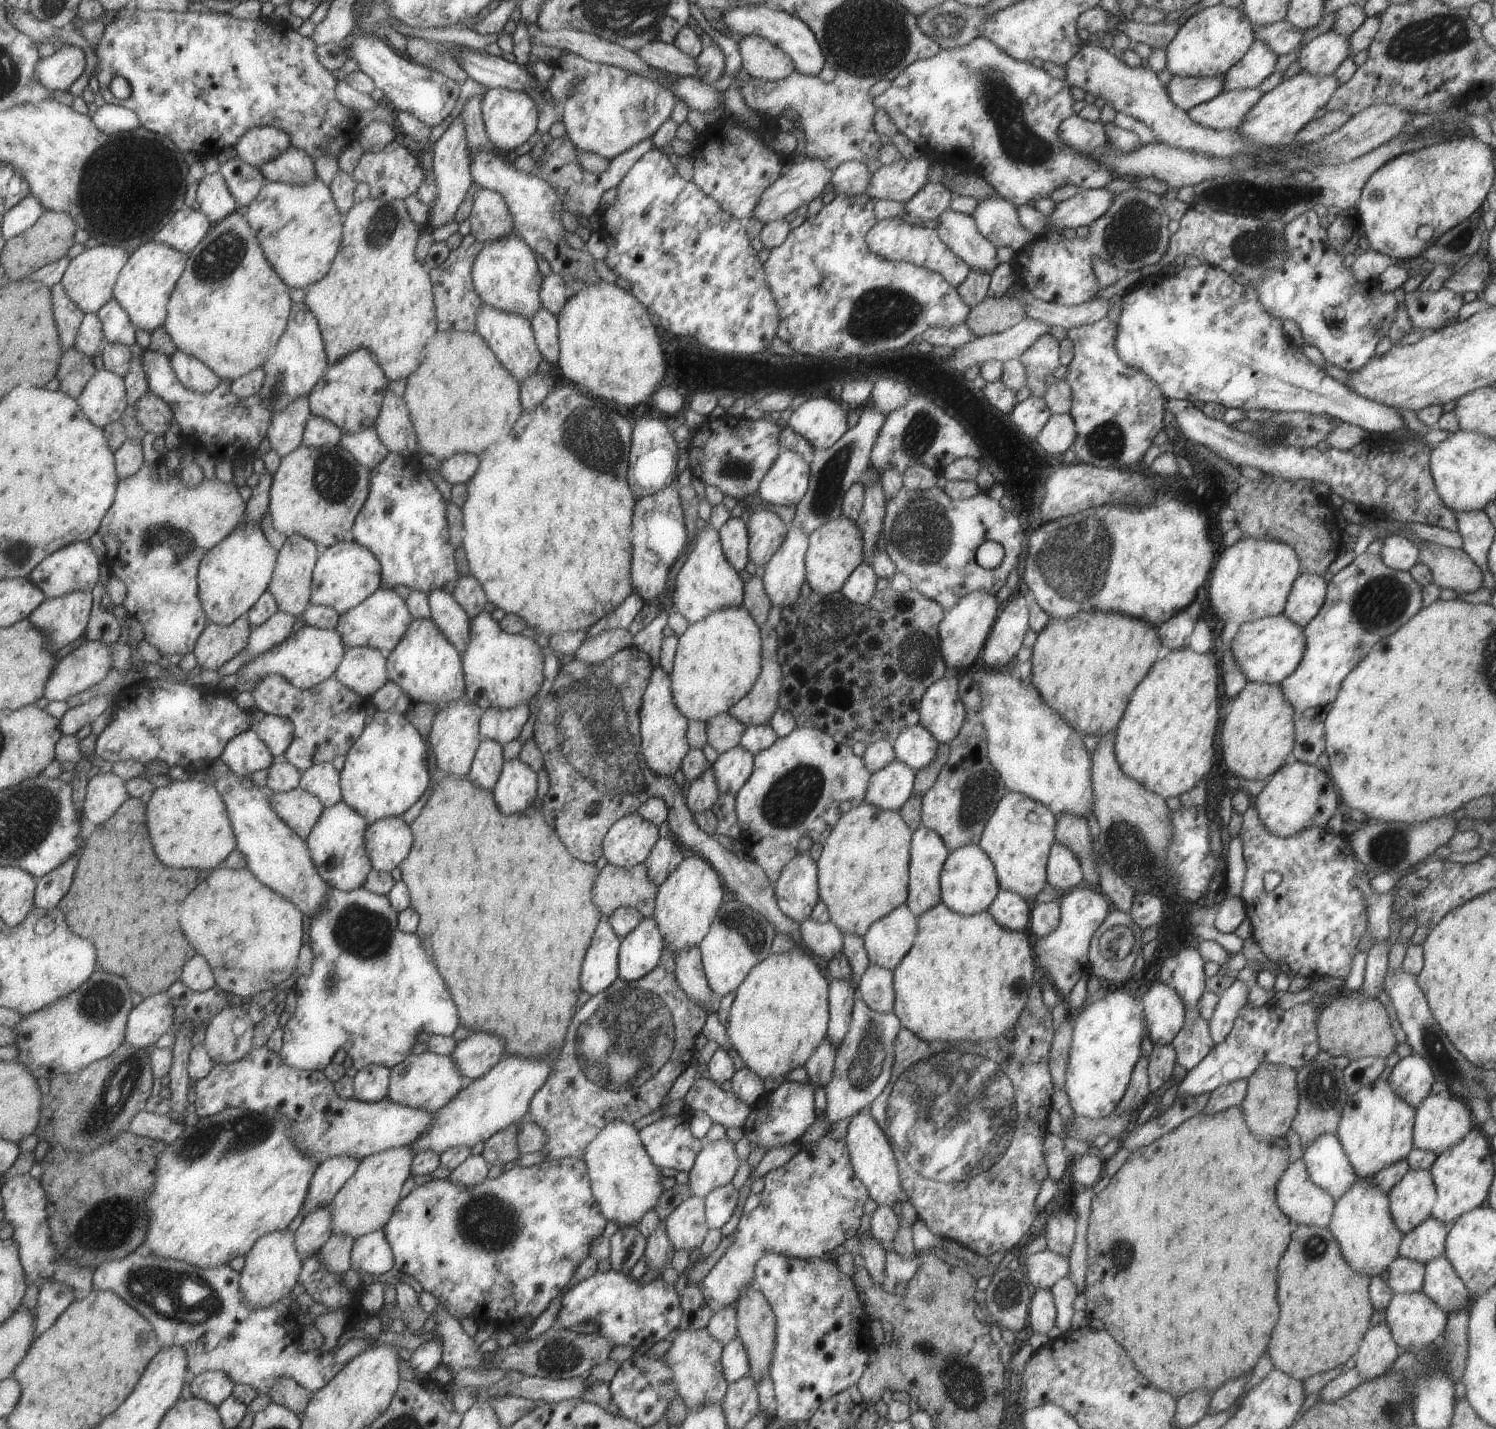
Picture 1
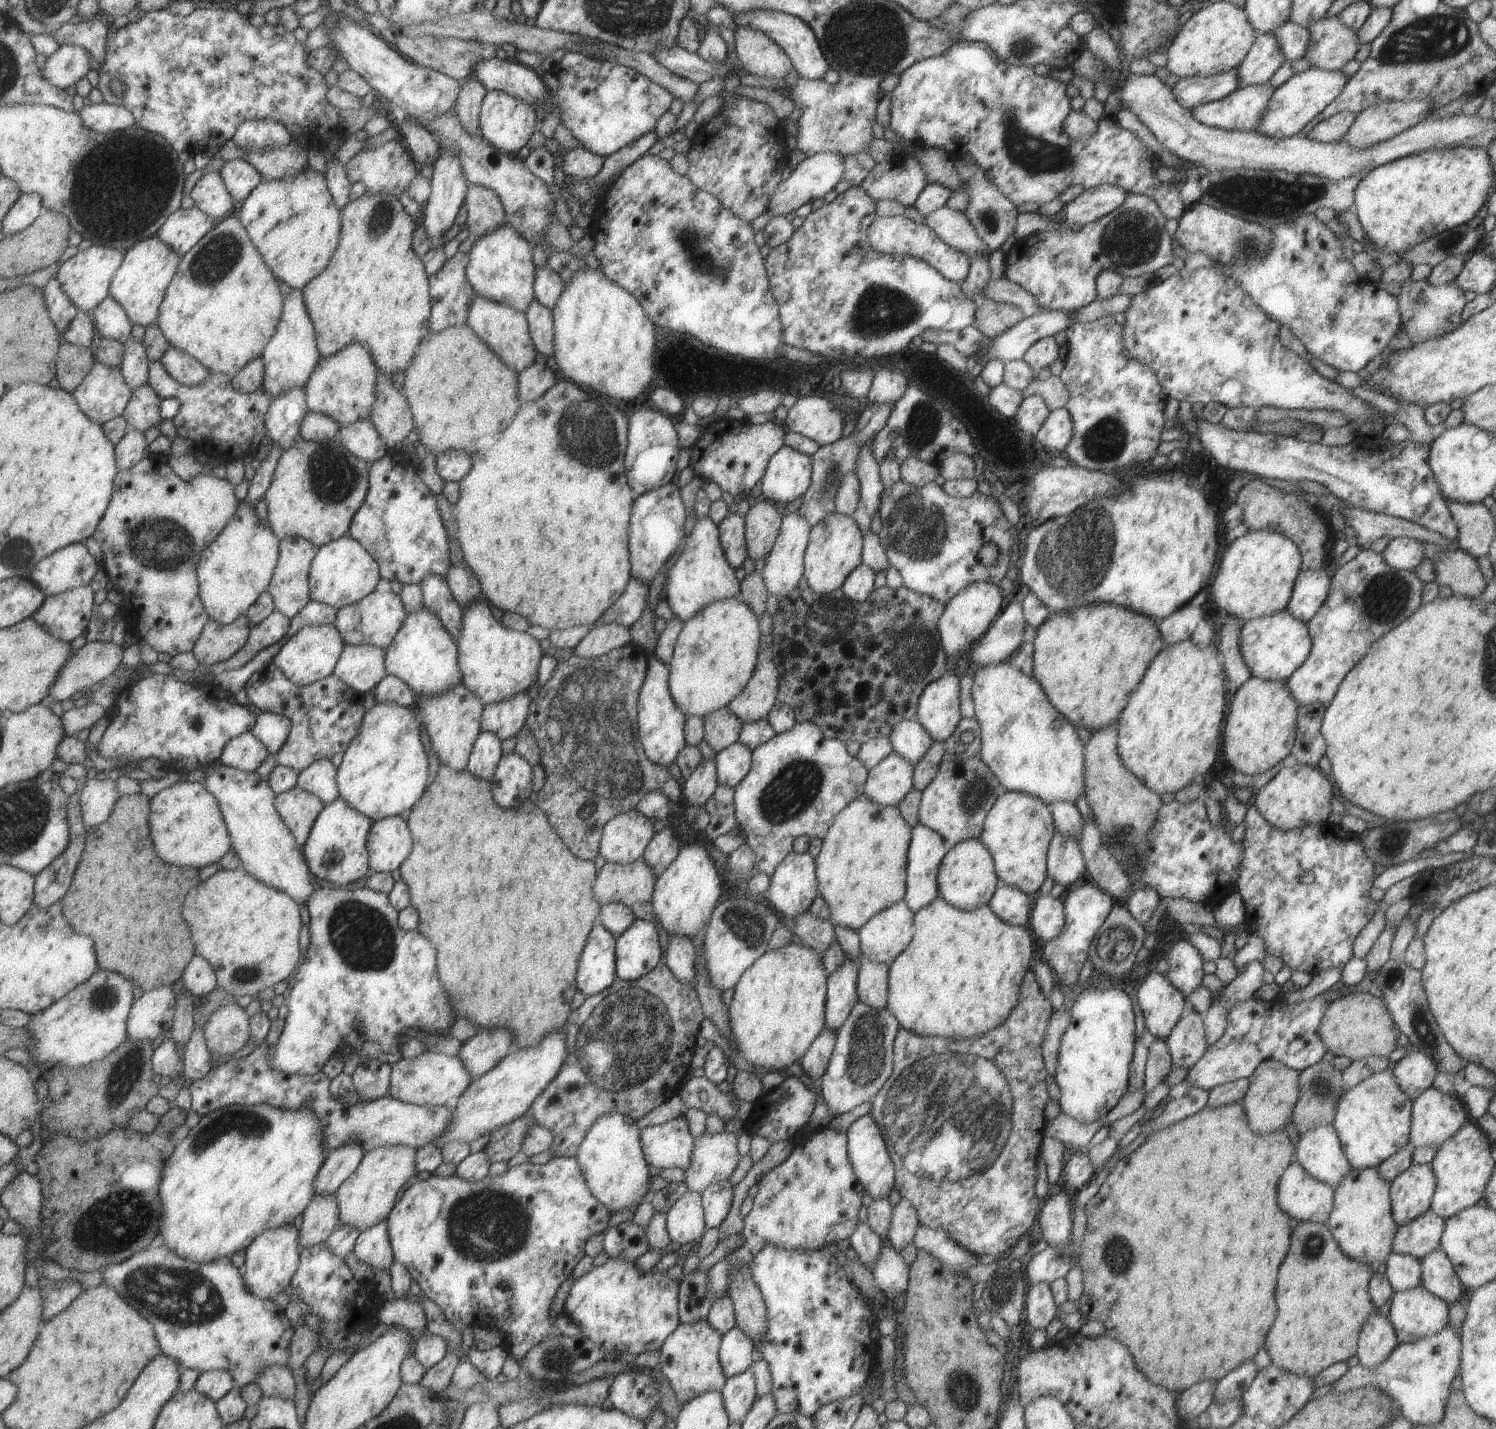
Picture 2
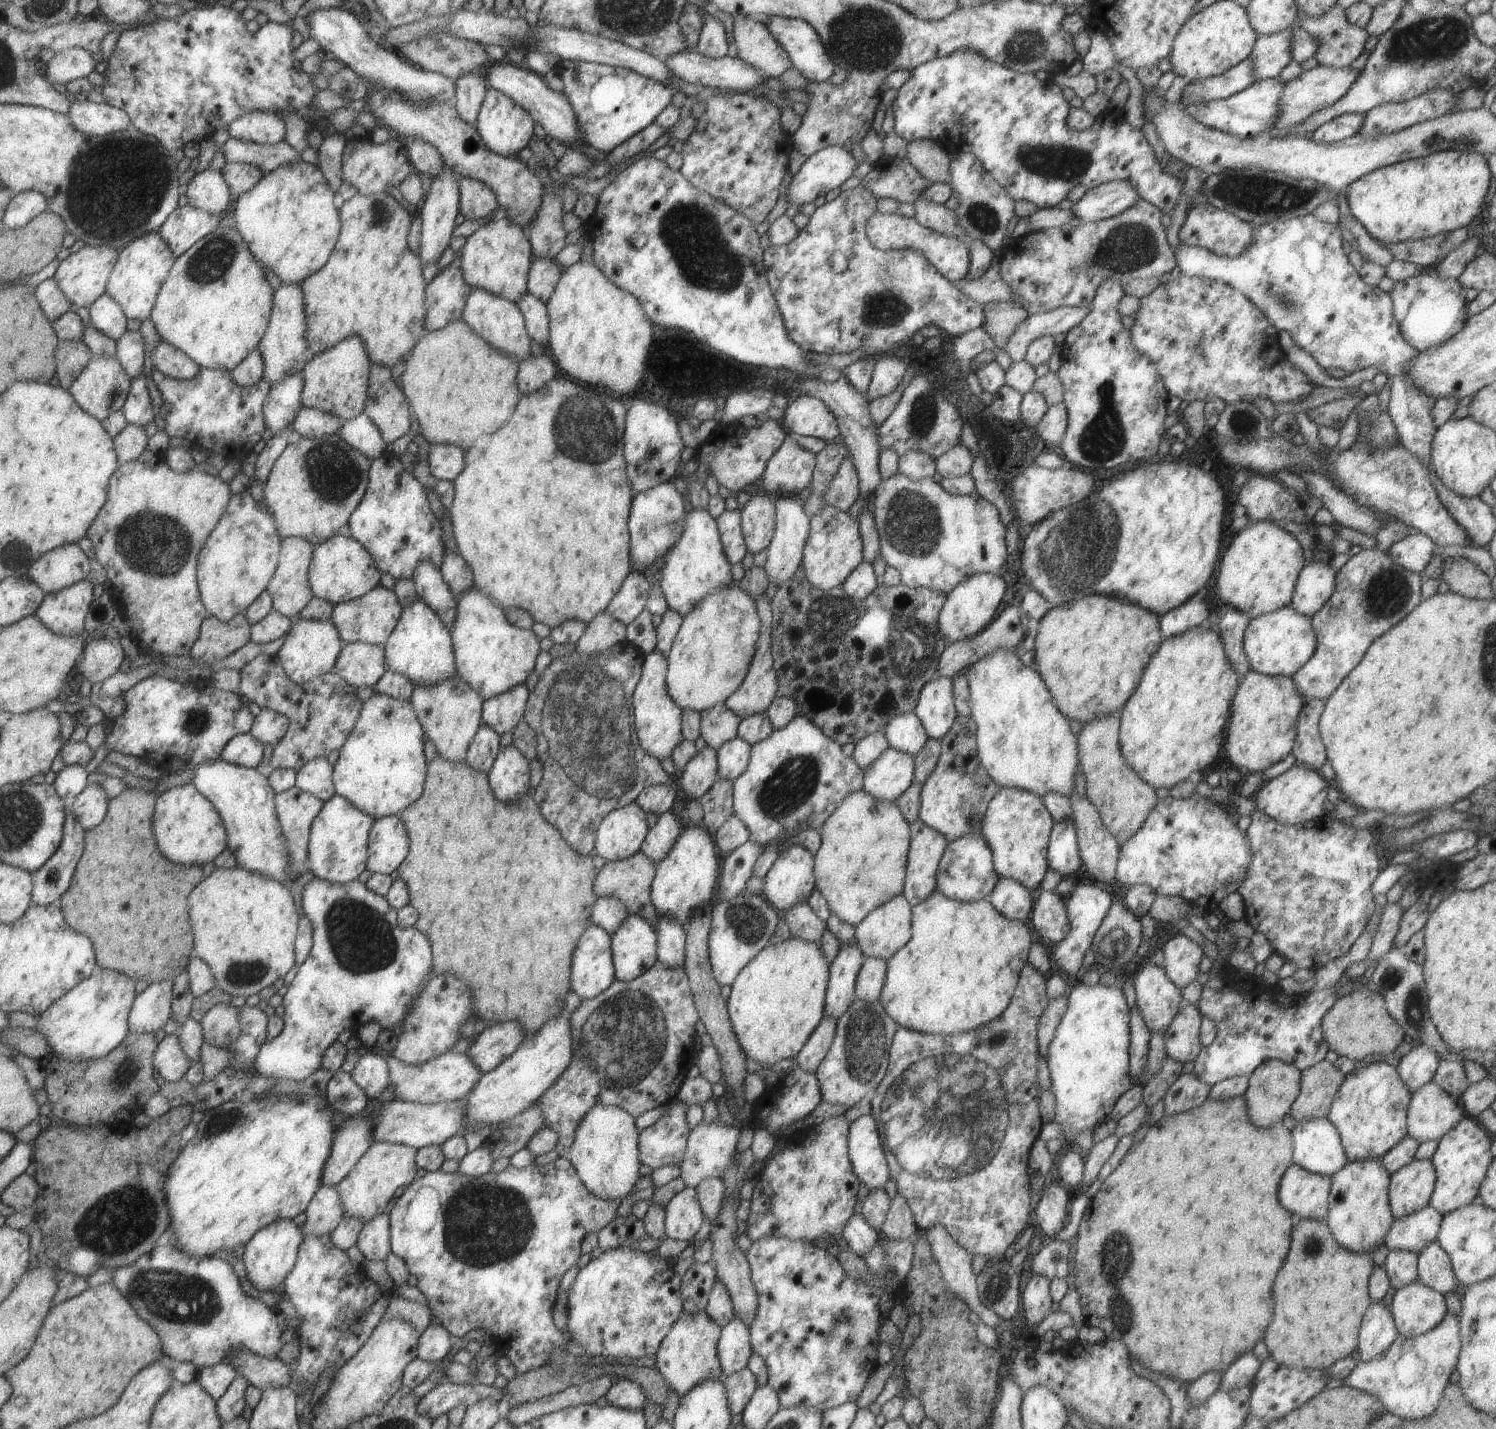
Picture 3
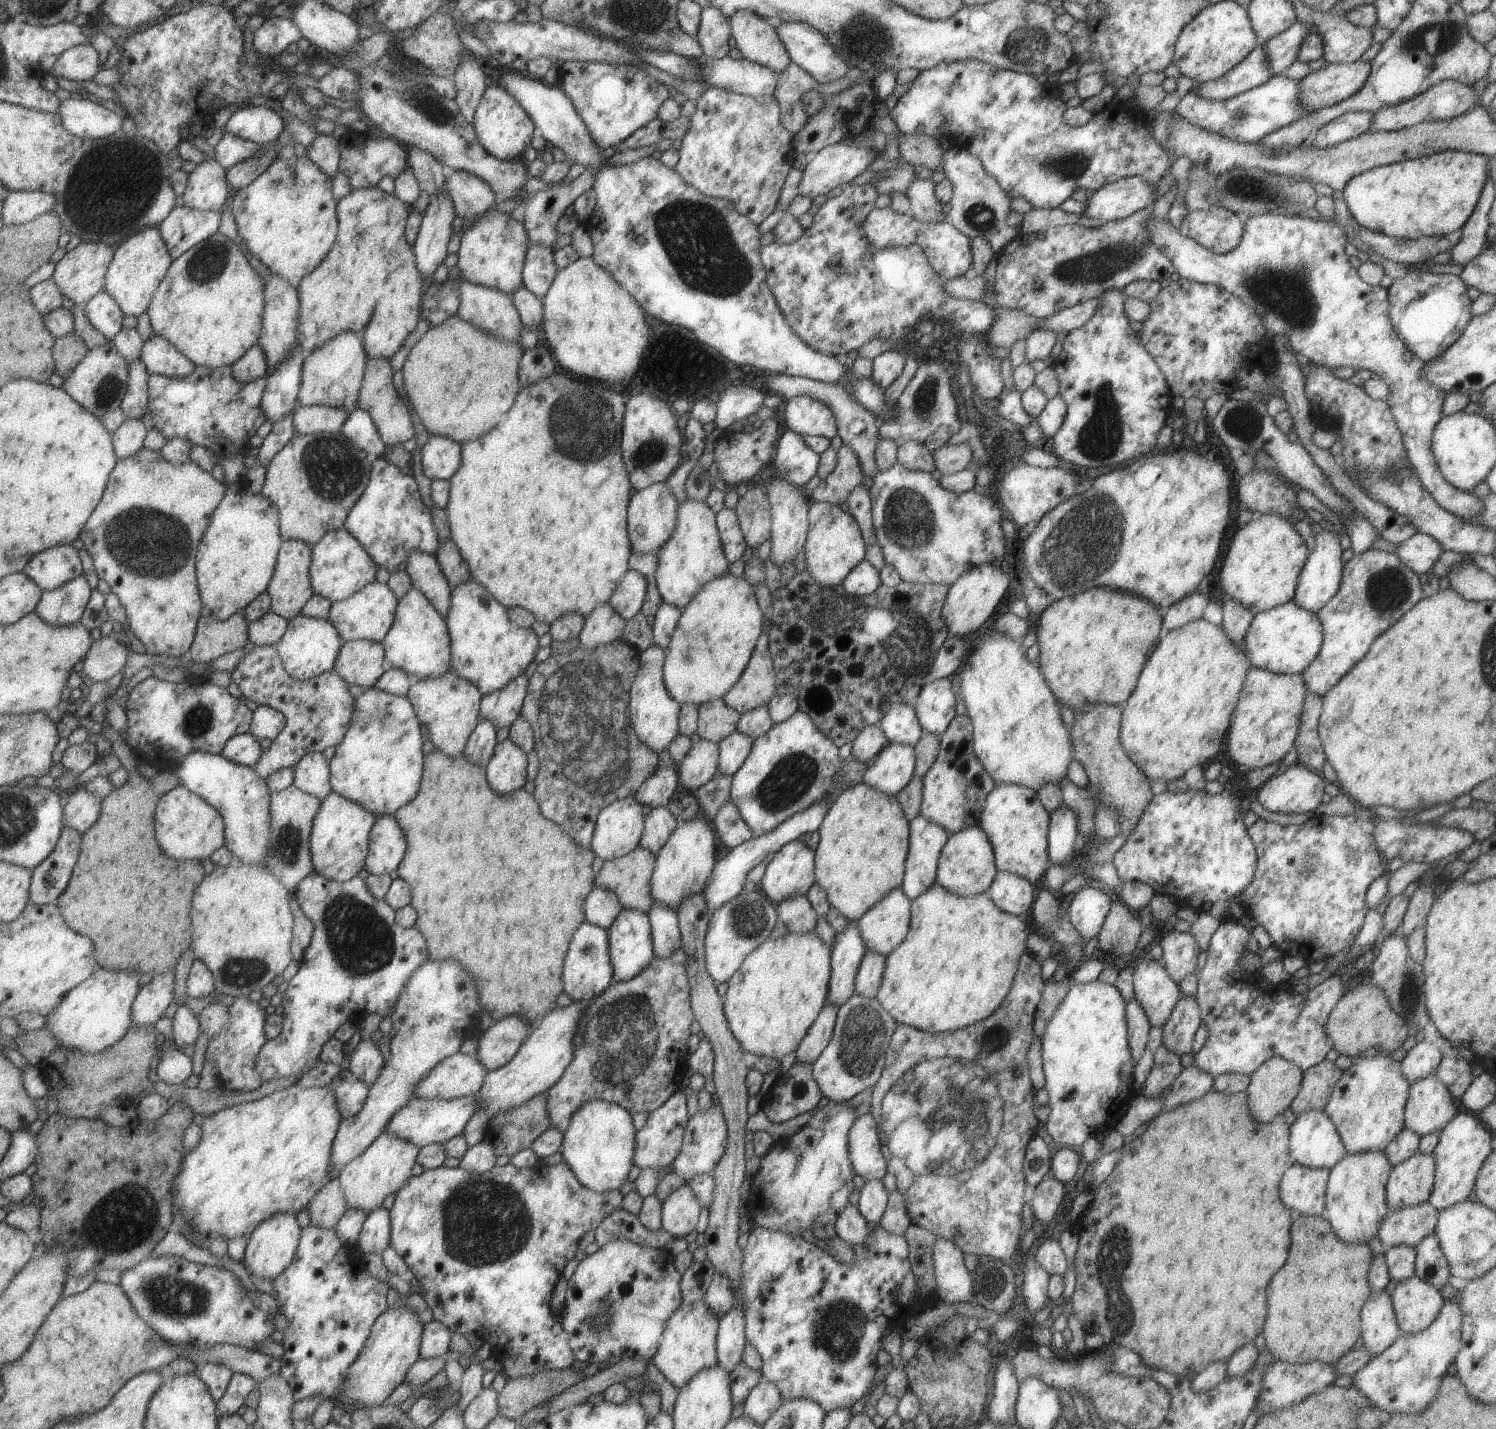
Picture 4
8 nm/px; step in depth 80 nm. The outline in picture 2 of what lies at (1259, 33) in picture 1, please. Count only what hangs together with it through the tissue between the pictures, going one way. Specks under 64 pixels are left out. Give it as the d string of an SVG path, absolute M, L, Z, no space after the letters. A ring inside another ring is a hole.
M1287 20L1269 33L1275 37L1284 58L1289 61L1303 57L1303 53L1307 50L1309 31L1294 22Z

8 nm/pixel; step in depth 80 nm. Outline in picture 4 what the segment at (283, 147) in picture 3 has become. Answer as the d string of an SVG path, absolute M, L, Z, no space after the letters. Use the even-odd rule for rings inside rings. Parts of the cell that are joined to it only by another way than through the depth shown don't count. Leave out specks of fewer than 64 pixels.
M223 130L223 134L223 138L215 147L215 158L226 169L234 167L241 161L248 161L258 154L263 155L261 152L264 145L235 136L227 130Z

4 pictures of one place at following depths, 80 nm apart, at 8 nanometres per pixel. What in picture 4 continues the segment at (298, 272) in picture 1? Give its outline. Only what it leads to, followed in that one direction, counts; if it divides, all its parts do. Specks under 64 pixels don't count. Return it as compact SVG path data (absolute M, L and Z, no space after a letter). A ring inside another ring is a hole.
M307 157L277 159L253 184L234 191L232 212L247 250L292 286L315 270L339 230L332 178Z

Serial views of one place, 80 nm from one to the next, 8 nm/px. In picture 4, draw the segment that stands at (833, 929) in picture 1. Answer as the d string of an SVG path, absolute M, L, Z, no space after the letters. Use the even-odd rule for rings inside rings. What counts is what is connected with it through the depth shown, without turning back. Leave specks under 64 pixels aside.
M804 896L789 897L776 905L778 920L785 924L789 933L811 933L816 927L816 912L811 908L810 902Z

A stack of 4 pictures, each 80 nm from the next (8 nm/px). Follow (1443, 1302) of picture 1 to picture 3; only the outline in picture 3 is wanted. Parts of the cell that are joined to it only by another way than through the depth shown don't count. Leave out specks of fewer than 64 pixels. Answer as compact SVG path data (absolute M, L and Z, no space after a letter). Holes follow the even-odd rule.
M1437 1239L1431 1241L1417 1254L1418 1280L1443 1296L1454 1291L1455 1277L1450 1258Z

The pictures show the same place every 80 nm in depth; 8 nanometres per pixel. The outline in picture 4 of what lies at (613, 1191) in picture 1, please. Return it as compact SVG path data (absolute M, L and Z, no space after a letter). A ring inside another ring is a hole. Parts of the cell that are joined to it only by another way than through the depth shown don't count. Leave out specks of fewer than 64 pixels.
M587 1101L570 1116L569 1126L562 1134L561 1154L575 1178L596 1193L617 1190L627 1180L633 1168L636 1130L631 1125L629 1111L618 1104Z

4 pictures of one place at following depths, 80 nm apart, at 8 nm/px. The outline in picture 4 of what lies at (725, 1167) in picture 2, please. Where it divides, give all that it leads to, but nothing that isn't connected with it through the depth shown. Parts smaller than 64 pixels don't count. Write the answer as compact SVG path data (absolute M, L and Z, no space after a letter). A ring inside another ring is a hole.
M712 1104L705 1112L699 1112L695 1116L689 1117L684 1128L680 1151L671 1164L674 1172L686 1183L695 1175L703 1173L711 1175L717 1161L723 1156L727 1133L724 1116L719 1105L713 1106Z

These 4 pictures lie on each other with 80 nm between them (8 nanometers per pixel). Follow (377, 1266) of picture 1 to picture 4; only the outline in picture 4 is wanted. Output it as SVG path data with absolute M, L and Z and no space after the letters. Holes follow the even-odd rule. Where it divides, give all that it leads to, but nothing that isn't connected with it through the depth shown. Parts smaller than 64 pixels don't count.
M379 1207L372 1210L363 1221L358 1239L358 1248L363 1254L374 1252L381 1254L389 1246L390 1214L389 1211Z

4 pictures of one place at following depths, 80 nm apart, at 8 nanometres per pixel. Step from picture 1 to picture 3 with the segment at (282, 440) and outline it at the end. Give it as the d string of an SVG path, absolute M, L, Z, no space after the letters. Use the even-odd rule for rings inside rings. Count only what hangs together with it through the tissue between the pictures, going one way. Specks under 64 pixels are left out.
M296 371L278 385L272 386L269 400L264 406L264 415L273 435L279 434L286 426L291 425L302 407L302 377L301 371Z

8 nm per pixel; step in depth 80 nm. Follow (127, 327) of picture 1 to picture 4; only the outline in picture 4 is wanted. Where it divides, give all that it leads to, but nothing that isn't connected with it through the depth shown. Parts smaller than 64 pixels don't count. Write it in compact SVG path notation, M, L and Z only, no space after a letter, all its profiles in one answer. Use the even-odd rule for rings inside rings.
M103 290L85 304L86 317L91 324L108 339L113 340L123 329L125 313L119 301L106 290Z

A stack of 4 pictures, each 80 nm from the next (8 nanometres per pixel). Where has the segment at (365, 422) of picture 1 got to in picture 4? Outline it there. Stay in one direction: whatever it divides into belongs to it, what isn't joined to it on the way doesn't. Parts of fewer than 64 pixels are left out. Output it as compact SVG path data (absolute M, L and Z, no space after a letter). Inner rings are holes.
M341 331L302 362L297 404L323 405L344 410L347 414L354 411L358 408L358 394L364 377L366 358L361 337L351 331Z

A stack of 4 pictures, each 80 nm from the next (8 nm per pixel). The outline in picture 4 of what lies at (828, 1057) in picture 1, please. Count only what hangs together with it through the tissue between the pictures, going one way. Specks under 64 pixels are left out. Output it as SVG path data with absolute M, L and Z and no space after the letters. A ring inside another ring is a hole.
M829 1003L821 1007L813 1024L807 1029L805 1036L794 1050L796 1060L801 1064L811 1065L824 1051L834 1031L836 1010L837 1007Z

